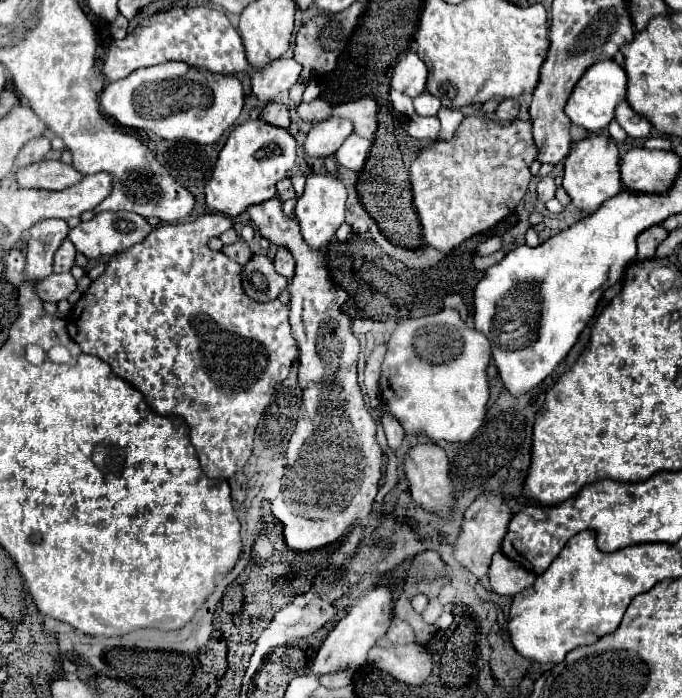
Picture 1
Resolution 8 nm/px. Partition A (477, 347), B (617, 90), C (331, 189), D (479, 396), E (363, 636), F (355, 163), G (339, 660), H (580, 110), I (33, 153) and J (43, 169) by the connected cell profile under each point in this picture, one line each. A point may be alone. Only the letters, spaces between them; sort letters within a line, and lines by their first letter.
A D
B H
C
E G
F
I
J

